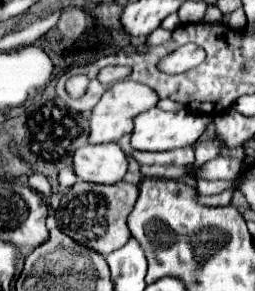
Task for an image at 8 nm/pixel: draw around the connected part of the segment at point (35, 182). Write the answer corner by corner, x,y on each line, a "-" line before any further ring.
32,174
32,176
28,178
28,186
30,186
30,188
34,188
36,192
44,194
44,196
50,196
50,194
52,194
50,184
48,184
48,180
46,180
42,174

